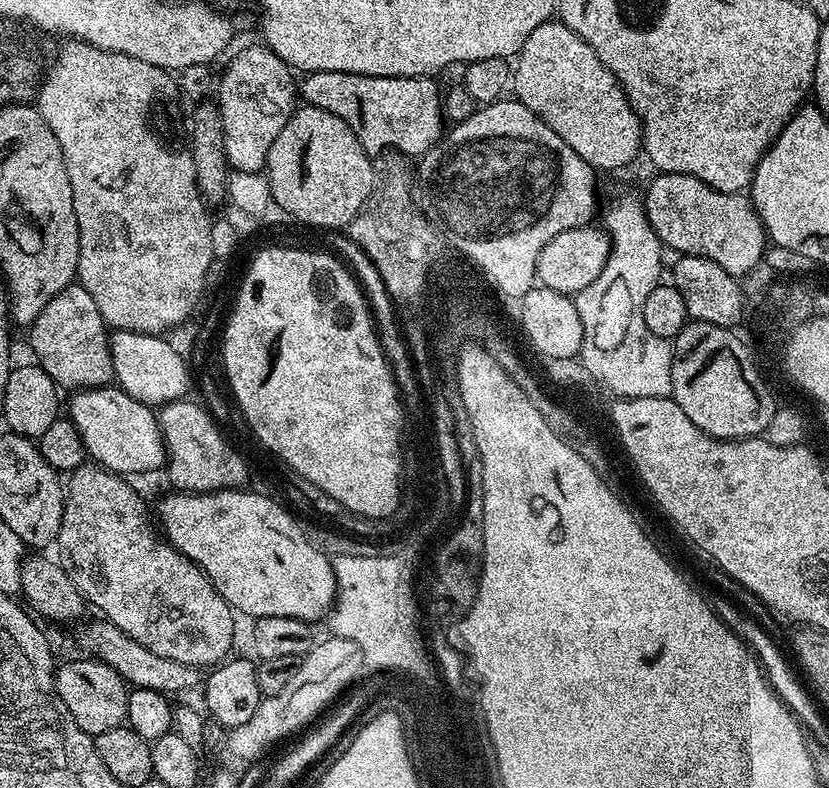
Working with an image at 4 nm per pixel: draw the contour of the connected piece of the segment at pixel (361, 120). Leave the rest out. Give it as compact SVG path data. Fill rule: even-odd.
M309 72L299 81L299 99L346 122L369 154L385 150L419 158L434 147L446 128L442 92L427 76L363 76L345 72Z

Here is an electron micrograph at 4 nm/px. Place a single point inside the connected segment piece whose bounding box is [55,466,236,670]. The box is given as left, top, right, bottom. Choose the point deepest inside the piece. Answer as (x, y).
(140, 583)

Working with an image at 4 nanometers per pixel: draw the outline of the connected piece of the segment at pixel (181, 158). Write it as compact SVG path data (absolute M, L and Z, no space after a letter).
M75 38L69 39L60 48L60 53L56 56L56 61L52 64L52 69L48 72L48 79L45 80L44 86L40 90L40 102L38 102L38 109L43 116L44 121L50 126L50 130L54 132L54 138L58 138L58 146L62 146L62 158L66 162L66 174L70 174L70 190L72 191L72 197L74 198L74 214L76 215L76 221L78 222L78 238L80 239L80 253L78 254L78 270L76 275L78 282L85 290L90 294L90 298L94 298L94 306L98 306L98 310L102 314L105 324L109 329L118 332L137 332L138 334L144 334L146 336L159 336L161 331L167 327L167 325L175 320L184 316L185 312L188 312L189 305L193 304L196 297L201 291L201 277L204 276L205 265L208 264L209 255L209 240L208 240L208 224L204 217L204 210L200 206L200 201L196 199L196 192L192 185L192 164L189 164L188 157L184 155L177 155L176 152L168 151L168 148L162 147L162 138L160 137L157 129L153 124L152 116L152 103L163 94L168 88L168 76L169 73L165 69L158 66L150 66L150 62L142 62L142 58L130 58L130 54L118 54L117 52L111 52L110 50L102 50L98 46L93 44L87 44L85 40L78 40Z

